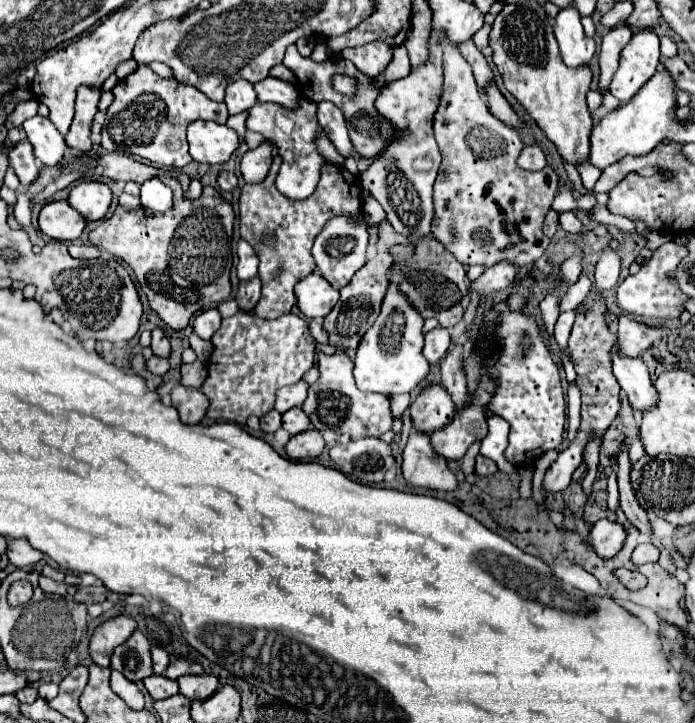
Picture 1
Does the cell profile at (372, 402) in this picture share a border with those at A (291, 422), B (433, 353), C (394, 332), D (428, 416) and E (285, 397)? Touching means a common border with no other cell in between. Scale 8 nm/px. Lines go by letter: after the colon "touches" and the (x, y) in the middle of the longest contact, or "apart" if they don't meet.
A: touches (307, 416)
B: apart
C: touches (363, 390)
D: apart
E: touches (306, 395)

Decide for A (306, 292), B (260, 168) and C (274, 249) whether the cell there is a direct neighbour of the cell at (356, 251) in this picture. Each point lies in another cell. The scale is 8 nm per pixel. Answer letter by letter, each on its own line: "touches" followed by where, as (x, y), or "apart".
A: touches (327, 280)
B: apart
C: touches (321, 231)

